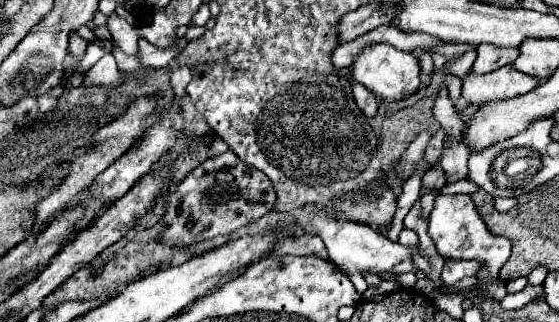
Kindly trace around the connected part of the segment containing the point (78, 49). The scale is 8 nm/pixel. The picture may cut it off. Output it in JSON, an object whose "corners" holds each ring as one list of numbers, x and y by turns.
{"corners":[[76,32,71,33,69,38,69,51,79,61,86,53,89,42,81,38]]}

